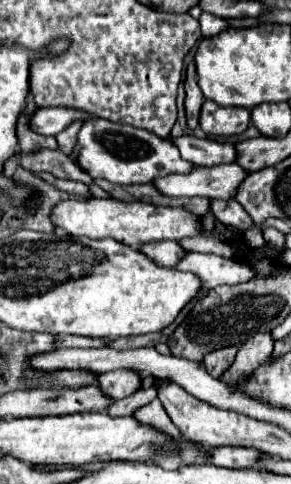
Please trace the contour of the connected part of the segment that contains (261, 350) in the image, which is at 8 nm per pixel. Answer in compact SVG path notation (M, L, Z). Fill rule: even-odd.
M261 332L249 340L245 340L237 352L237 358L233 362L233 366L221 376L221 380L233 382L233 380L241 380L247 374L251 374L259 364L263 364L263 360L267 360L271 356L273 350L273 338L271 332Z

